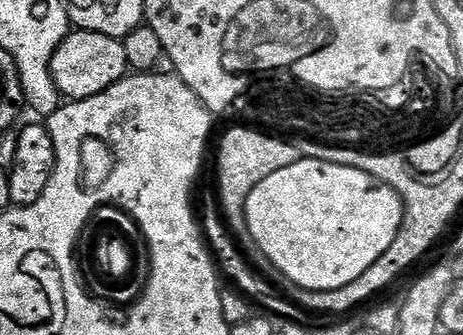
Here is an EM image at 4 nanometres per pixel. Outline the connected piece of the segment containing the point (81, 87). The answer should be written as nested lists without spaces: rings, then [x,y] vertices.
[[[86,29],[70,32],[69,36],[63,39],[51,59],[49,70],[62,98],[69,101],[91,99],[91,95],[107,91],[107,87],[111,87],[116,81],[122,81],[130,72],[127,51],[118,38],[99,35]]]

